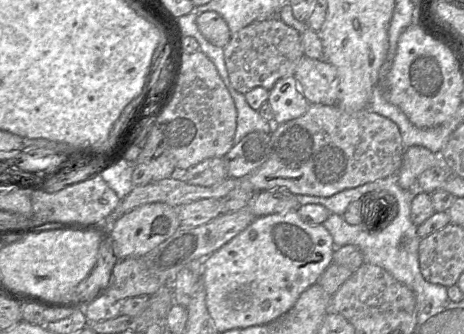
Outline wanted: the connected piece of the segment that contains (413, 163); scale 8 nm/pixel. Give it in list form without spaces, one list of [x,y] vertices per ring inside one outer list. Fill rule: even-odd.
[[[422,146],[406,148],[398,171],[399,186],[402,189],[414,189],[421,173],[436,166],[445,166],[440,154],[435,154]]]

